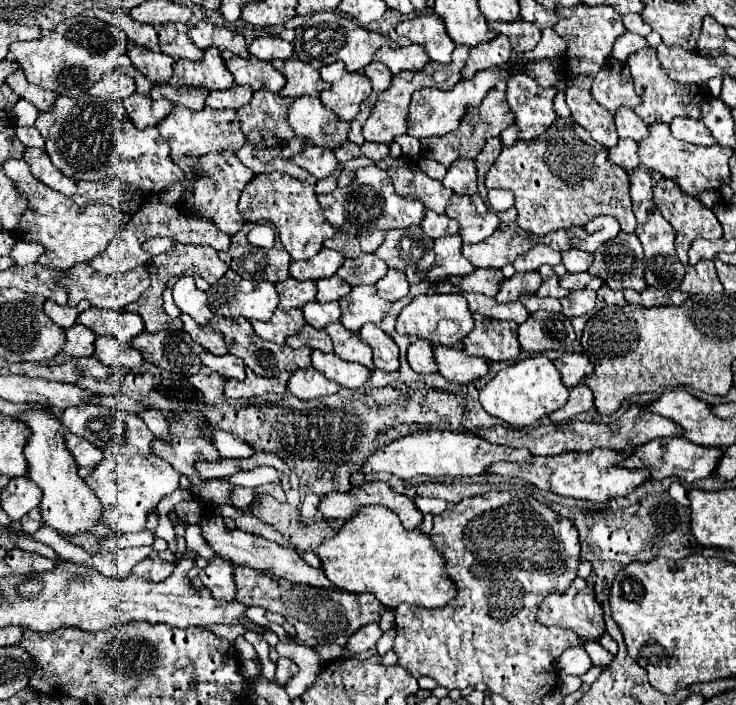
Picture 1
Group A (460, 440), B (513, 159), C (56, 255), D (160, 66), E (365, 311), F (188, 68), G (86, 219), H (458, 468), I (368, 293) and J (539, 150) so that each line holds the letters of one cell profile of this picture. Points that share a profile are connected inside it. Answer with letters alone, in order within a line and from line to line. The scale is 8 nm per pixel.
A H
B J
C G
D
E I
F

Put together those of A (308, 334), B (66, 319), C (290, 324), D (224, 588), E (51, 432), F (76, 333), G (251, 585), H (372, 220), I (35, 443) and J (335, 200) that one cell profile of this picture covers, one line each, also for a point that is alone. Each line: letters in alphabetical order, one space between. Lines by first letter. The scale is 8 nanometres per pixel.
A
B
C
D
E I
F
G
H J

